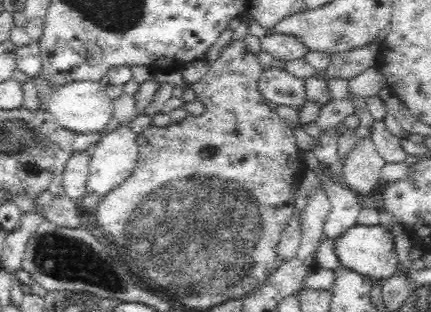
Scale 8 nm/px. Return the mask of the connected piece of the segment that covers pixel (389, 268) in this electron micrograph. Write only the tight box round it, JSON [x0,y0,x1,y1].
[335,225,400,281]

